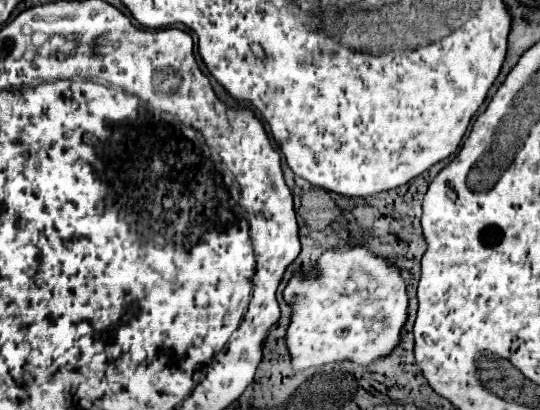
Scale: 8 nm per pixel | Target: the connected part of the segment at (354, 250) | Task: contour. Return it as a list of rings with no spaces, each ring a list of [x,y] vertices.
[[[350,245],[346,251],[324,251],[312,269],[292,275],[282,295],[292,307],[284,339],[296,371],[334,361],[352,361],[360,367],[368,367],[376,359],[388,357],[388,353],[400,345],[400,331],[408,319],[408,295],[400,269],[392,261],[368,251],[362,245]]]

